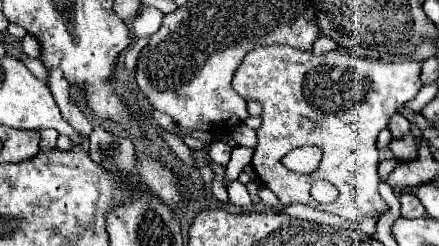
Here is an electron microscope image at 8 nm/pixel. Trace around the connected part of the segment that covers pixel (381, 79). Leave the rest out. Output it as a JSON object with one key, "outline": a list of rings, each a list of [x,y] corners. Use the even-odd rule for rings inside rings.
{"outline":[[[256,46],[250,50],[242,64],[238,66],[232,88],[244,98],[254,100],[262,106],[262,126],[258,128],[258,146],[252,158],[252,168],[258,178],[268,186],[282,204],[308,204],[312,208],[337,215],[345,221],[358,224],[362,216],[384,214],[388,210],[386,202],[378,194],[378,148],[376,138],[382,128],[388,126],[390,116],[398,112],[408,100],[412,100],[422,88],[420,82],[420,62],[378,62],[362,60],[358,56],[342,54],[338,50],[326,54],[302,52],[292,46]],[[300,146],[320,146],[324,156],[312,174],[298,174],[280,166],[280,160],[294,148]]]}

